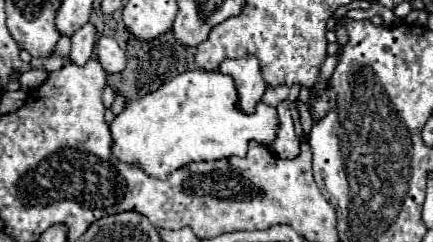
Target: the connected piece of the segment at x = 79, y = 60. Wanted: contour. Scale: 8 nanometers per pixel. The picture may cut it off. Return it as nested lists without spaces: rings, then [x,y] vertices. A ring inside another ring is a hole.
[[[93,23],[79,27],[71,37],[71,53],[69,53],[71,63],[85,65],[85,61],[95,55],[95,41],[97,41],[97,29]]]

